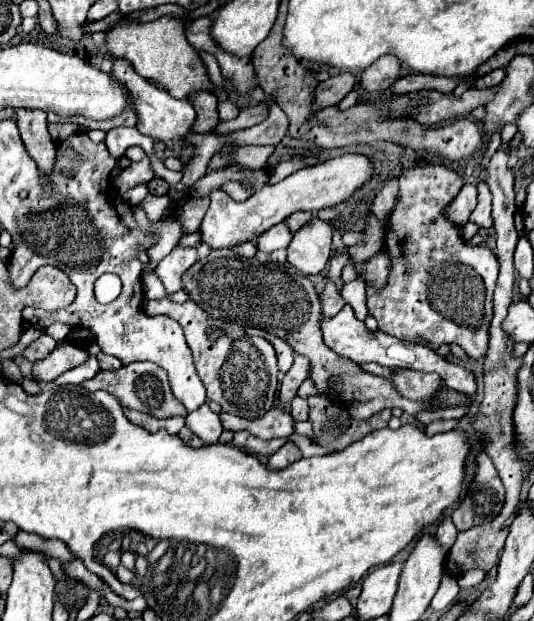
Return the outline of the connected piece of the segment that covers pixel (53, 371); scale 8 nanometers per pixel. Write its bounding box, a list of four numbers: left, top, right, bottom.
[33,343,89,383]

